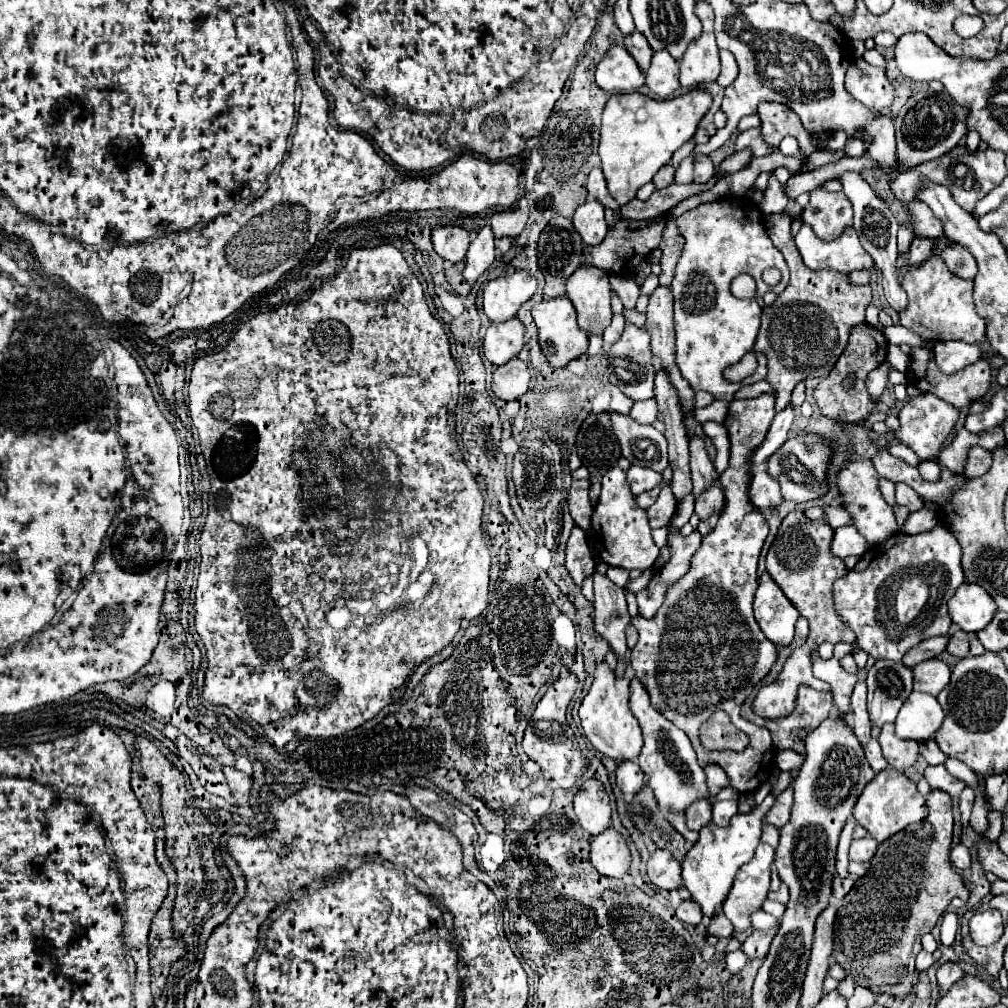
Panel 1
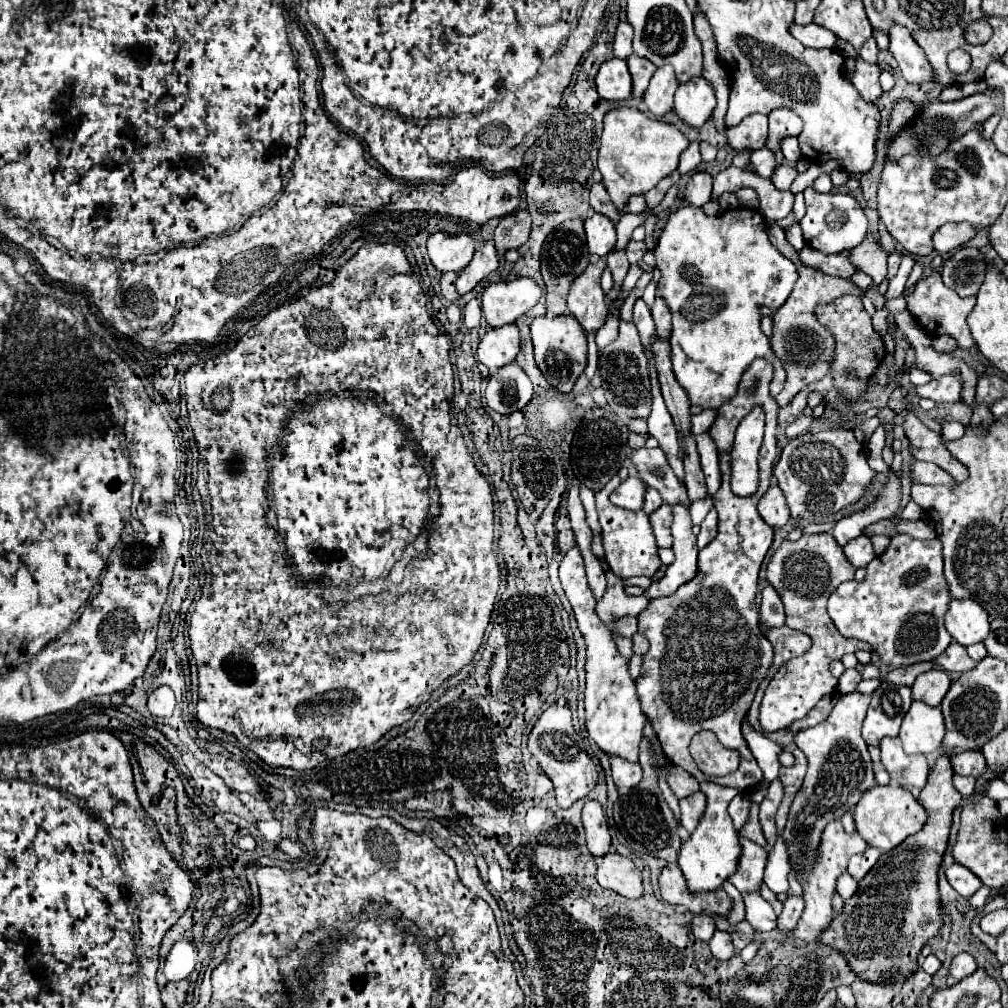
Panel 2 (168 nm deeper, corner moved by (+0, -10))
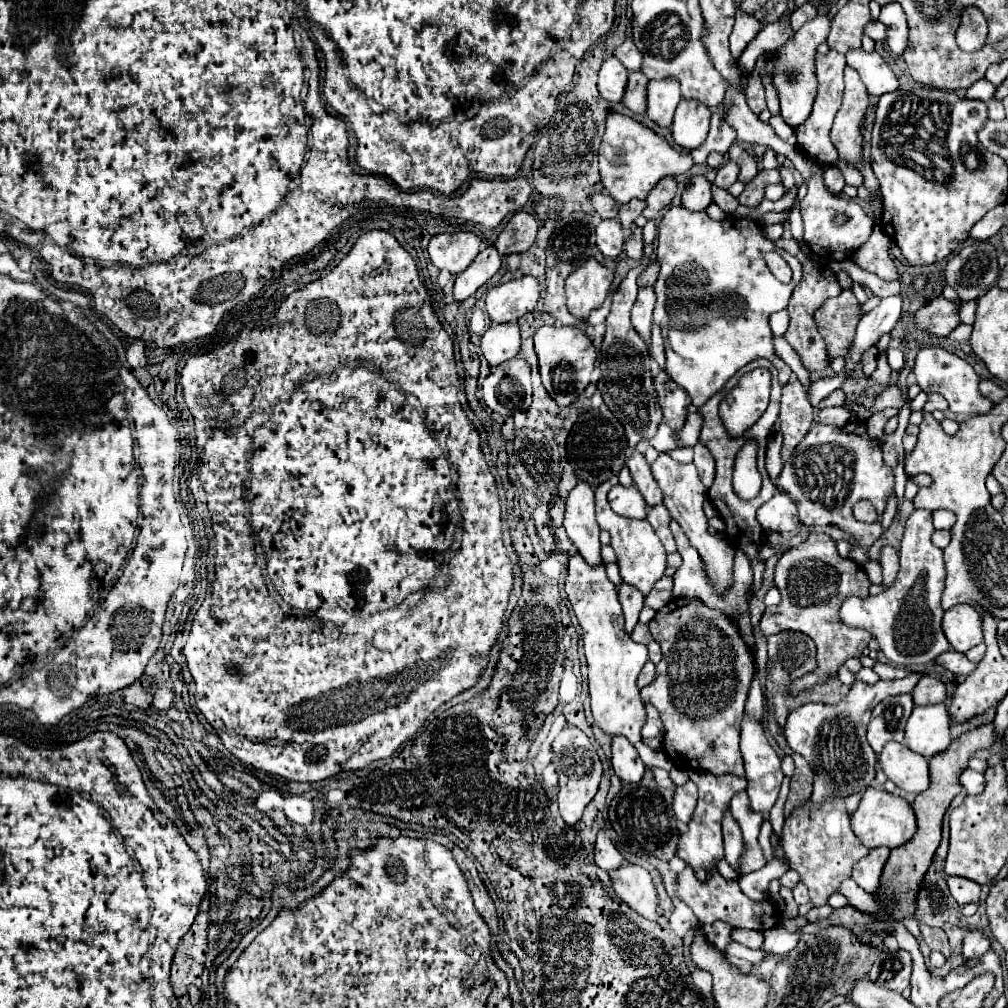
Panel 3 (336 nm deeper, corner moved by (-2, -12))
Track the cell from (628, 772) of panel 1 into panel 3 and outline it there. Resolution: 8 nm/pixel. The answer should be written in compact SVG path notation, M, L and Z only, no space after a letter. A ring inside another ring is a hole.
M621 735L613 737L611 751L613 751L611 763L613 763L617 777L621 777L625 783L639 783L645 773L645 765L639 759L637 749L629 743L629 739Z

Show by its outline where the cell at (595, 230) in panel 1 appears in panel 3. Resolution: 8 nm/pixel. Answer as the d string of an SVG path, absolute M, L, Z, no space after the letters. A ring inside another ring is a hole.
M605 219L597 225L597 247L605 257L619 257L619 253L623 251L623 243L625 235L617 219Z

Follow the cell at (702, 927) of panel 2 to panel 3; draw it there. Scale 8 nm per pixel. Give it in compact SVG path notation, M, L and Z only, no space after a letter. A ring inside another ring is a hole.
M717 921L715 925L709 927L709 941L711 941L717 949L725 951L727 945L731 943L731 931L733 931L731 925L723 925L721 921Z

